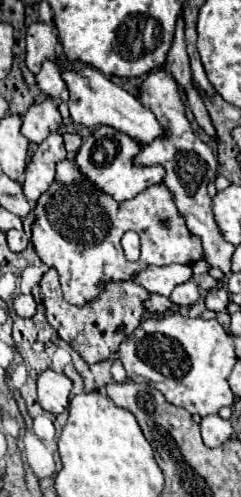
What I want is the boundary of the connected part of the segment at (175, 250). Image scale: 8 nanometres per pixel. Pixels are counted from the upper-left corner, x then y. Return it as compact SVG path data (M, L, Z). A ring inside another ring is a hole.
M73 160L57 164L55 182L37 200L31 230L31 243L37 256L59 272L63 296L75 306L85 306L97 298L99 282L131 280L135 272L145 270L151 264L191 264L203 258L199 238L187 230L185 220L173 202L173 194L165 184L155 184L131 200L115 202L111 196L93 188ZM127 230L135 230L141 236L141 258L137 262L127 262L121 250L121 236Z

